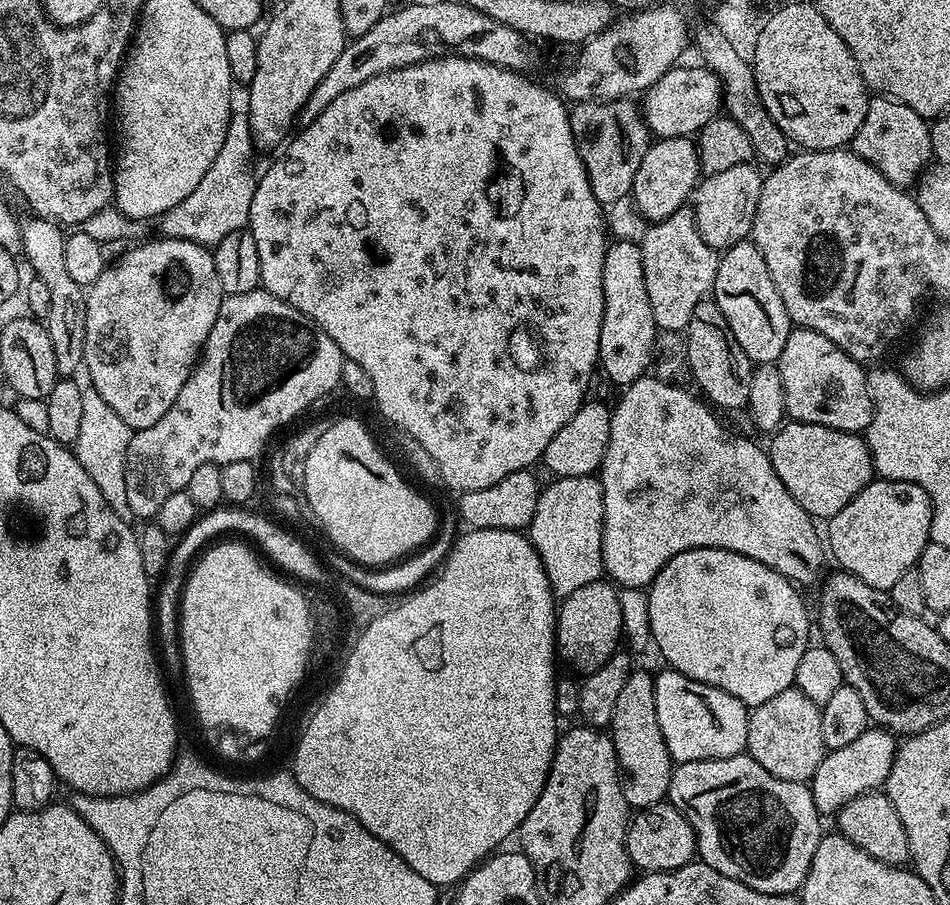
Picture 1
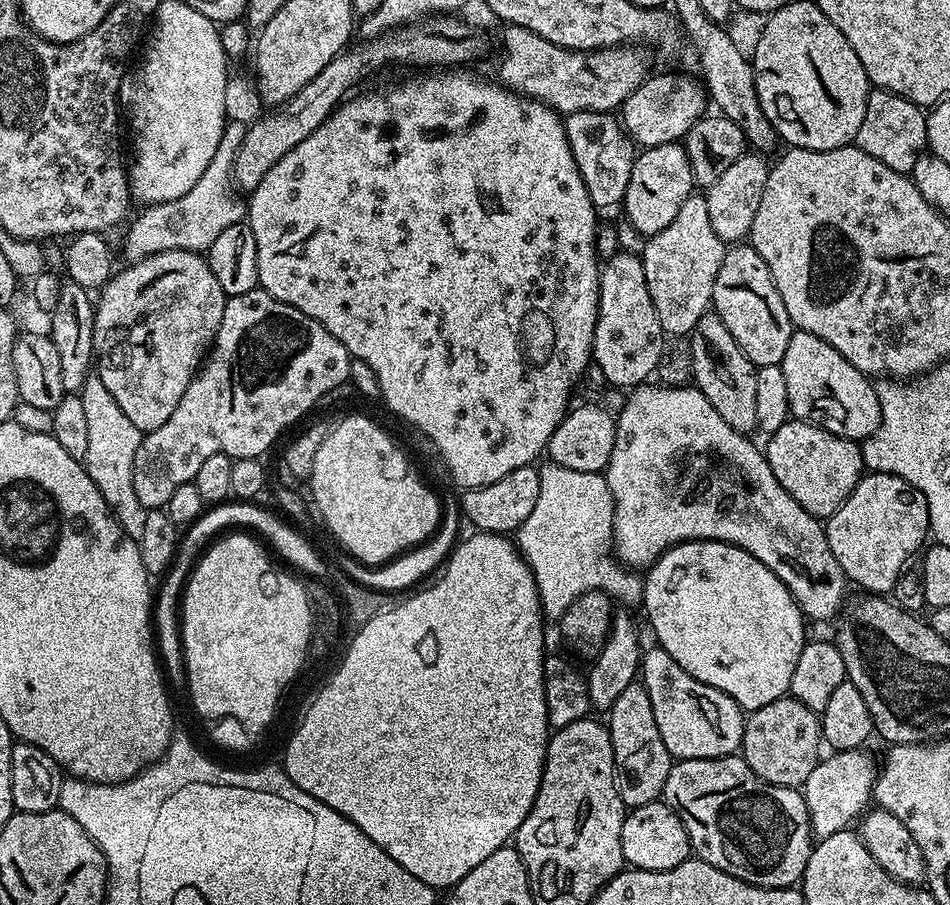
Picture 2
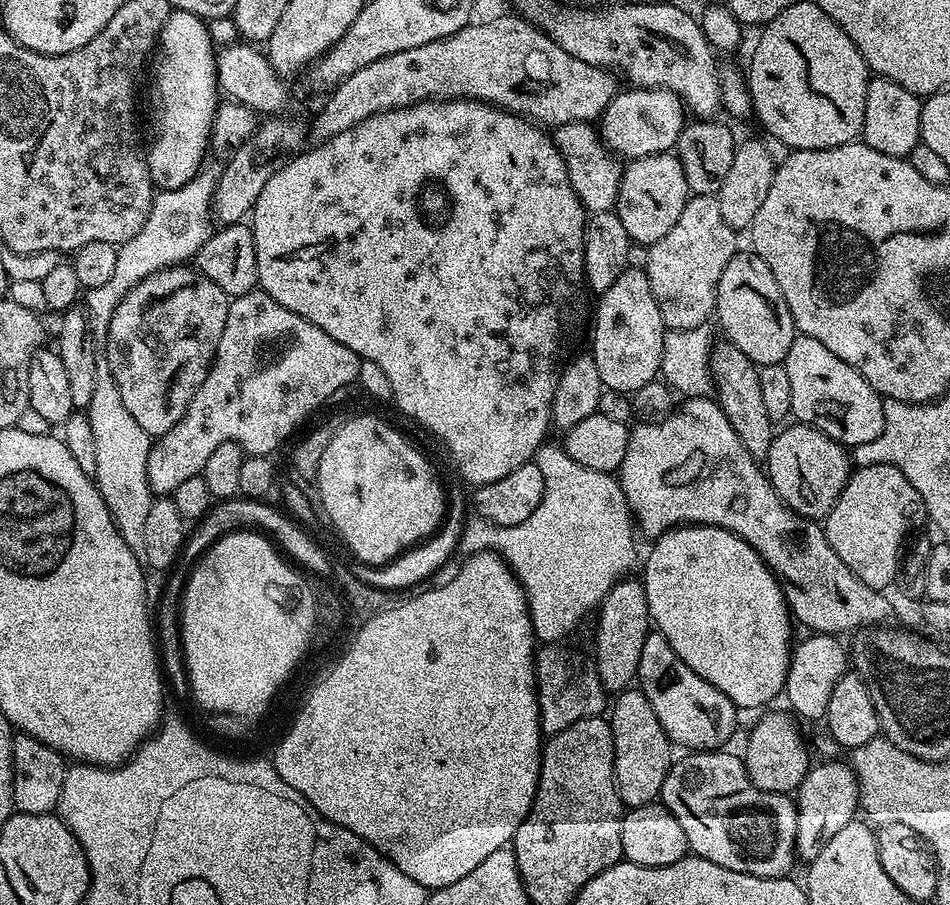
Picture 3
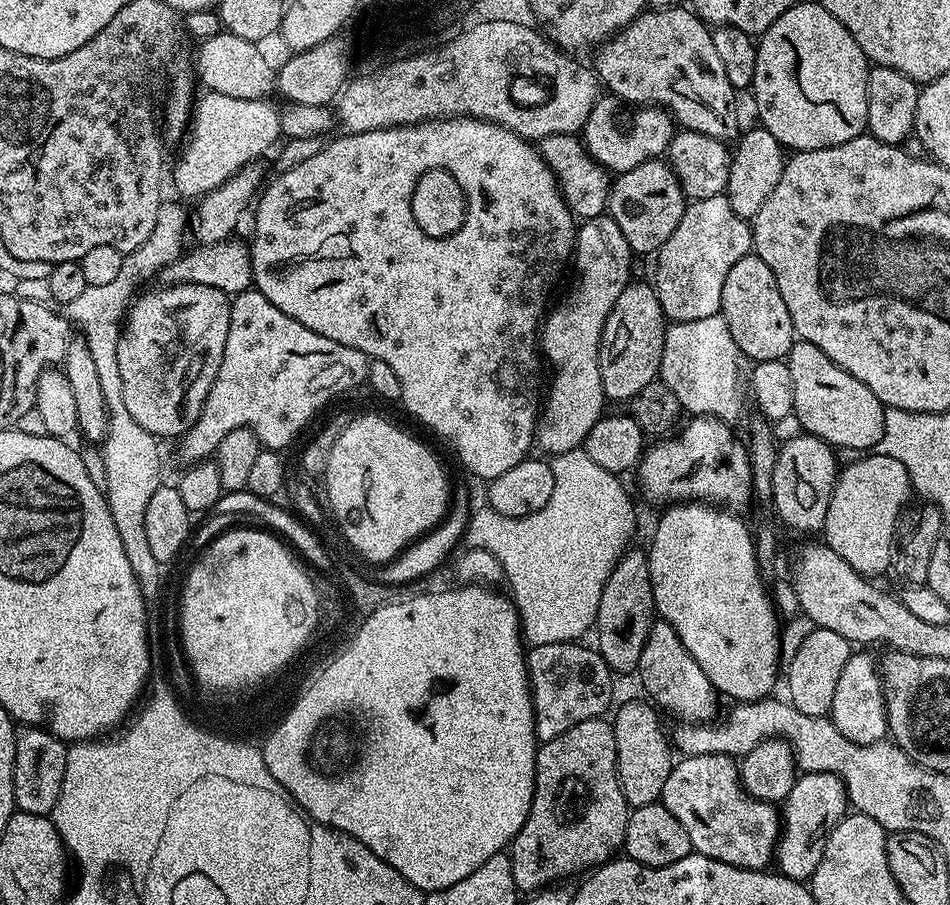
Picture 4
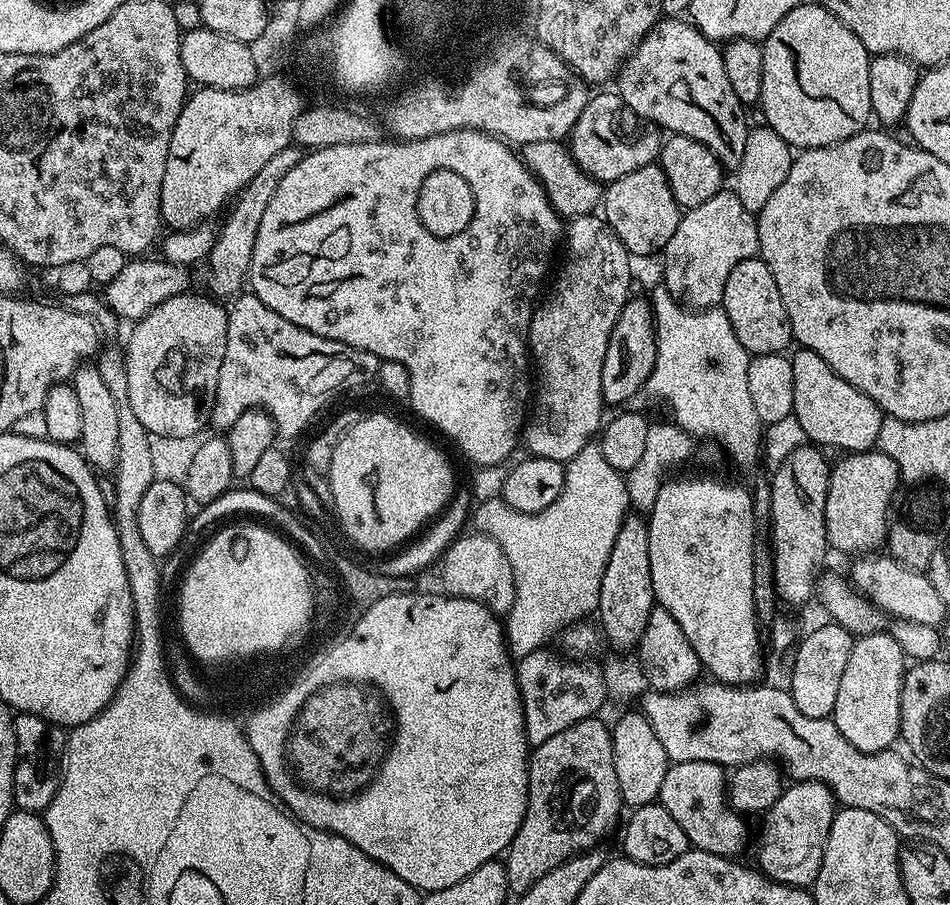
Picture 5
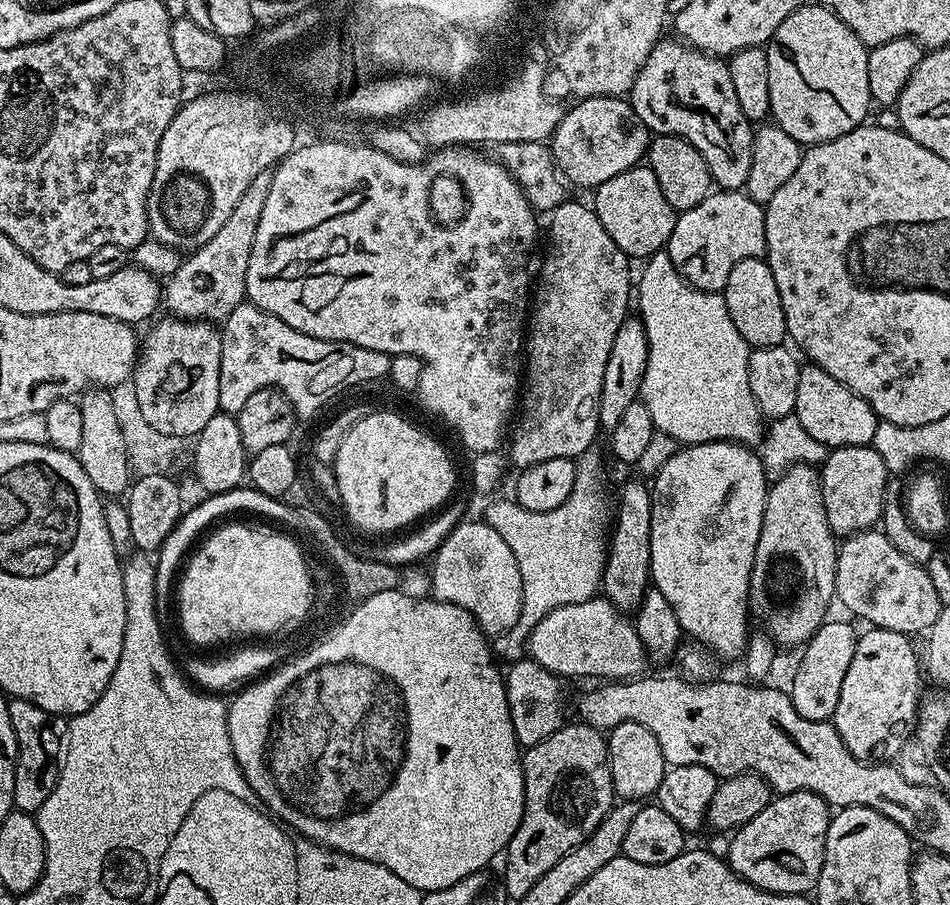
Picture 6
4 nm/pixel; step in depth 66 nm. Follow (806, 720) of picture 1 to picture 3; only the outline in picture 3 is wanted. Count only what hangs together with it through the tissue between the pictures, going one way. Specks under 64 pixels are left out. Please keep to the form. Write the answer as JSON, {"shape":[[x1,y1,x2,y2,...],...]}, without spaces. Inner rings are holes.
{"shape":[[765,711,765,716,753,726,752,733,744,744,742,759,750,782,754,782,758,790,792,794,799,788,810,767,808,748,804,745,803,734,800,733,801,725,797,717,787,711,767,712]]}

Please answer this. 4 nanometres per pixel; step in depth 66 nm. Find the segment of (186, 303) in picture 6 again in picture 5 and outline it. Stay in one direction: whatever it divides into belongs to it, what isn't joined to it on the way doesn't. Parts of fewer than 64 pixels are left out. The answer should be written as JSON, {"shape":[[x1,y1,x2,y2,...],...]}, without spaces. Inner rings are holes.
{"shape":[[295,143,287,144,282,150,278,150,278,154,268,159,263,164,262,170,258,170,258,174,254,174,254,178,250,178,250,182,246,182,246,186,236,193,227,209,228,217,225,218,224,225,219,225,216,241,206,259,208,288,212,291,209,293,213,297,232,298,243,289,240,288,243,284,245,287,249,279,248,268,252,264,254,242,258,238,258,226,262,226,262,214,266,214,266,206,270,206,270,198,274,198,274,190,278,190,278,182,282,182,282,178,286,178,286,174,290,174,290,170,298,166,298,162,305,154,303,147]]}

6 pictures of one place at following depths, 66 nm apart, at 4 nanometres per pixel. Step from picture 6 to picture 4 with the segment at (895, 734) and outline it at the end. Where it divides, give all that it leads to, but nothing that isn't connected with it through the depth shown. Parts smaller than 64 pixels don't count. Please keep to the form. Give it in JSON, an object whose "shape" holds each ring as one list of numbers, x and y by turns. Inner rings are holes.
{"shape":[[853,651,852,657,842,666,830,718,845,738,855,744,877,744,888,736,888,715,884,705,884,685,880,682,877,661,867,656,867,651]]}

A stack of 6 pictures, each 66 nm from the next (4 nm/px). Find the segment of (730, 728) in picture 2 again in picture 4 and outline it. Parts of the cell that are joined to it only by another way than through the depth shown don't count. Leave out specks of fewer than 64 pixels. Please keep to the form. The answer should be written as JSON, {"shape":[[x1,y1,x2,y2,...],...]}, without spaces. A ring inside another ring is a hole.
{"shape":[[653,619,650,634,646,638,646,646,642,646,642,658,638,669,640,684,645,688,647,699,657,709,669,712,680,722,706,724,717,719,716,700,718,693,710,678,702,674,702,666,690,658,690,654,682,646,682,638,665,620]]}

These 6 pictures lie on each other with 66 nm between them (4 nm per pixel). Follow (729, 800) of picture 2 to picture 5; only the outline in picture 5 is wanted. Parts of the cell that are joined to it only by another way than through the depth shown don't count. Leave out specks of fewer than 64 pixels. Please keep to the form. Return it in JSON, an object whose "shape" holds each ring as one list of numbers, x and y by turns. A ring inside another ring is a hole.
{"shape":[[682,762,673,763,666,774,666,782,662,782,662,790,658,802,666,810,670,810,674,822,686,830,686,838,693,849,710,854,718,854,729,858,739,857,739,852,748,844,748,824,743,815,728,803,726,795,726,772,714,762]]}

